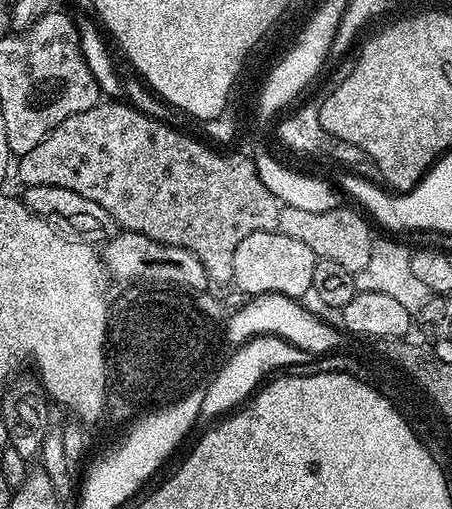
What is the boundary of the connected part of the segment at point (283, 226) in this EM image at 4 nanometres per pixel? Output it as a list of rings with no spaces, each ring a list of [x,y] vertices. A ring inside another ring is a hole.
[[[283,204],[278,211],[277,232],[292,239],[300,239],[300,243],[312,247],[315,258],[332,259],[349,273],[357,275],[368,265],[368,255],[372,251],[375,238],[370,237],[371,222],[357,208],[354,209],[339,207],[324,211],[304,211],[303,208]]]

